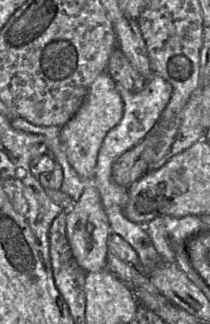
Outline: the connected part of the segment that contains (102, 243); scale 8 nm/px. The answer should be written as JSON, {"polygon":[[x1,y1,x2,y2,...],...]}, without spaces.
{"polygon":[[94,185,85,188,74,206,67,210,67,237,78,264,86,272,107,270,108,241,112,234,99,190]]}

